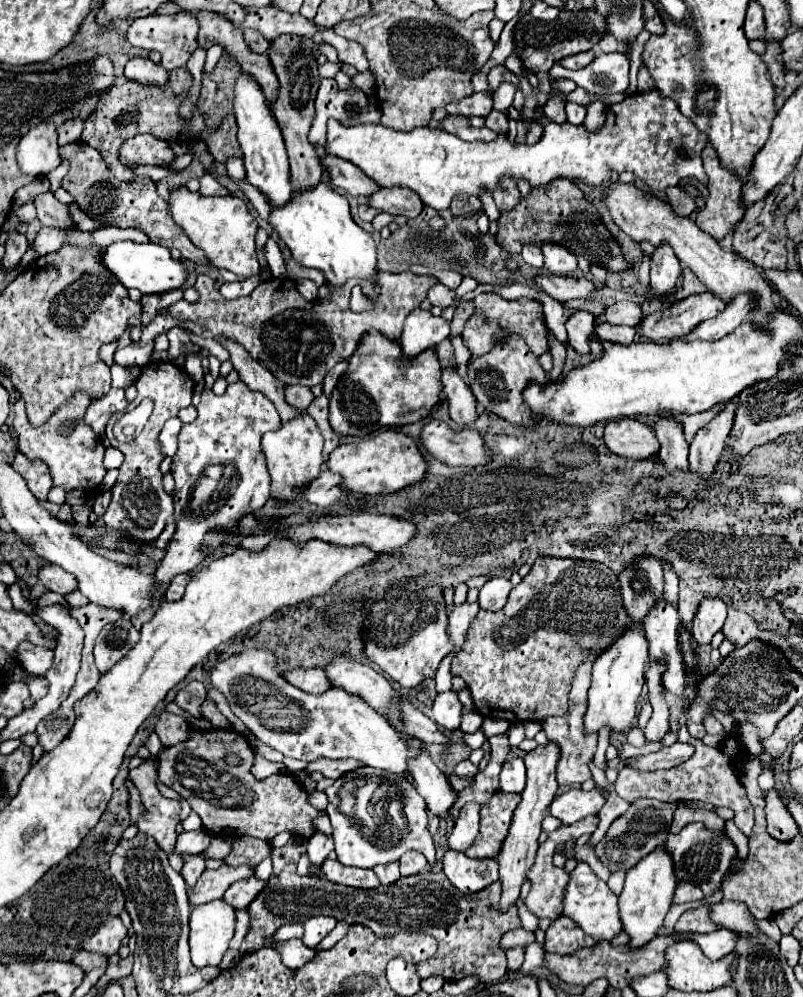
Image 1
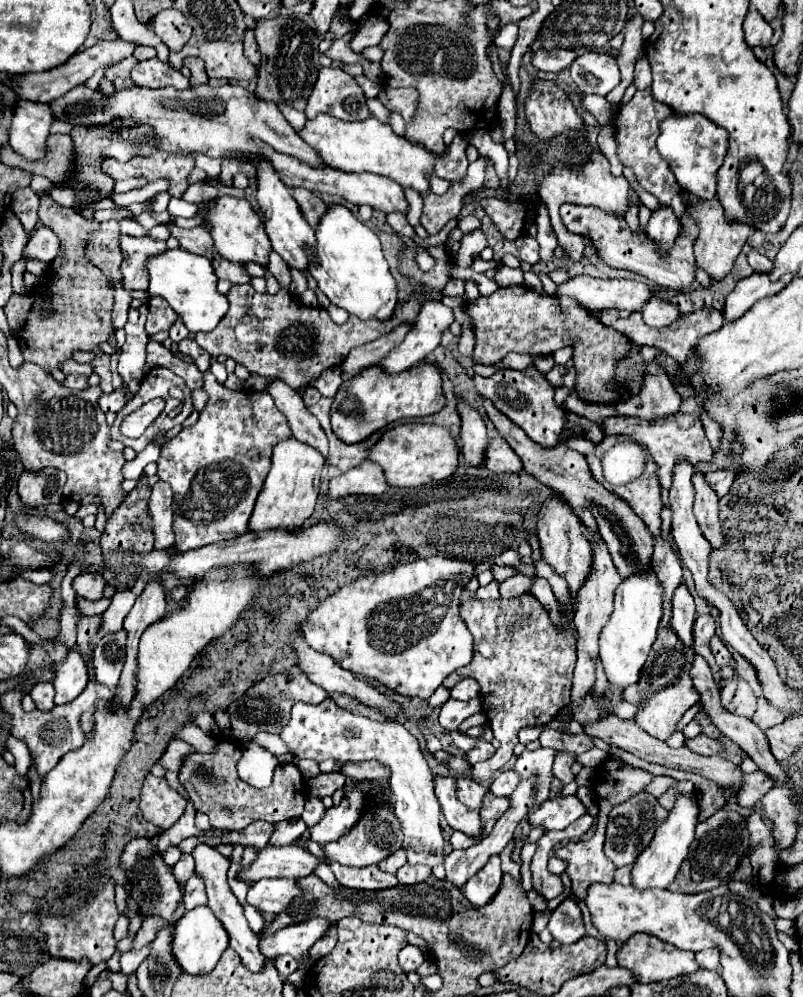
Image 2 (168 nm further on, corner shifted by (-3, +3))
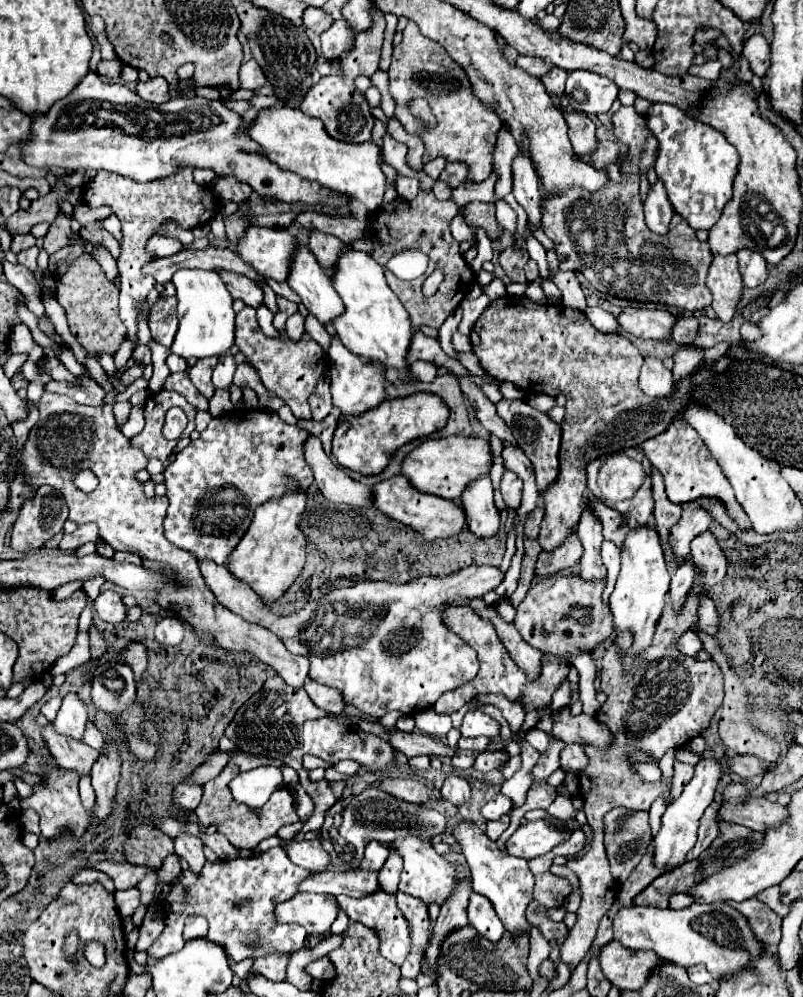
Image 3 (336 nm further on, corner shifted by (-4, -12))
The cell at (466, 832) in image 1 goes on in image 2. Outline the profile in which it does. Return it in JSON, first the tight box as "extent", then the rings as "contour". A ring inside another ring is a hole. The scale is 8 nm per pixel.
{"extent":[456,776,488,812],"contour":[[[456,776],[458,780],[458,798],[466,808],[472,808],[474,812],[480,812],[482,800],[488,794],[488,790],[482,784],[476,784],[470,776]]]}

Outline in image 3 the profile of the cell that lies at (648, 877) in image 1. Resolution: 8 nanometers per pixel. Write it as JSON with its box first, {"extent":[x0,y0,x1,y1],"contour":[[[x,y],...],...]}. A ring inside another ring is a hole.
{"extent":[653,757,725,867],"contour":[[[703,757],[697,765],[695,765],[695,773],[693,779],[683,787],[683,793],[679,795],[679,799],[675,799],[667,811],[663,813],[663,823],[659,829],[659,835],[655,837],[653,845],[655,845],[655,865],[671,865],[671,867],[679,867],[685,861],[687,851],[695,845],[697,841],[697,829],[699,829],[699,819],[703,815],[703,811],[711,805],[713,801],[713,793],[715,787],[719,783],[719,779],[725,773],[725,765],[723,761],[715,759],[715,757]]]}

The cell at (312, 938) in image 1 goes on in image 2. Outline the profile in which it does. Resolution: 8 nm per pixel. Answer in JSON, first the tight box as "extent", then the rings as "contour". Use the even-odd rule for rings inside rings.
{"extent":[260,918,330,970],"contour":[[[320,918],[286,926],[286,928],[278,930],[276,934],[268,936],[266,940],[262,940],[260,952],[264,956],[290,954],[296,960],[300,960],[300,970],[306,970],[308,962],[304,960],[304,956],[326,934],[328,926],[330,926],[328,920],[320,920]]]}

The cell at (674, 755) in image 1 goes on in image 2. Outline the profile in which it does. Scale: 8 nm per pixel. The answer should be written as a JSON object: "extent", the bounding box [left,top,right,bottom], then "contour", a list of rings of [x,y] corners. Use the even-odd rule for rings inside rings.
{"extent":[684,734,722,754],"contour":[[[704,734],[696,736],[694,740],[686,740],[684,746],[688,750],[692,750],[692,752],[698,752],[698,754],[718,754],[720,748],[722,748],[718,740],[712,740],[712,738],[704,736]]]}

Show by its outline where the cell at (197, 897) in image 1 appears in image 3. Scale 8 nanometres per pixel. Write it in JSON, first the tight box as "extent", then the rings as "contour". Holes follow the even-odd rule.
{"extent":[301,871,379,897],"contour":[[[323,871],[317,875],[309,875],[309,879],[301,881],[301,891],[309,893],[331,893],[331,895],[349,895],[349,897],[365,897],[373,891],[379,891],[377,873],[373,871]]]}

